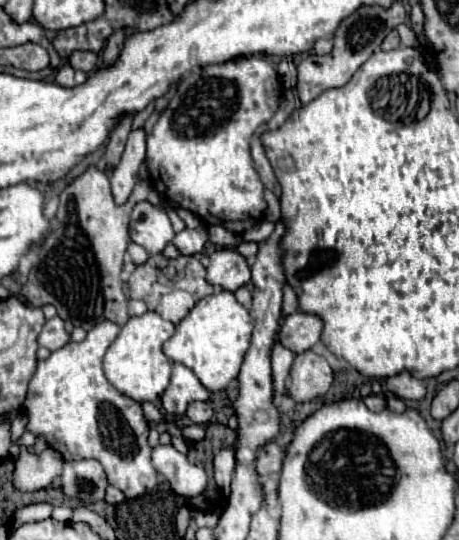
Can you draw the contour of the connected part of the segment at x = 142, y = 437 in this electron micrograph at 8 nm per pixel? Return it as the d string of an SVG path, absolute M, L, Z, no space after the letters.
M108 320L100 322L98 326L94 326L88 332L86 340L70 342L64 348L52 352L50 358L40 360L38 368L36 368L30 384L28 384L28 396L24 402L24 410L30 418L28 430L34 436L44 436L50 444L50 448L60 450L64 460L80 460L80 458L98 460L102 464L102 468L106 470L108 482L114 488L118 488L120 492L124 492L126 498L136 498L144 492L154 490L158 484L158 478L156 478L156 470L154 470L152 460L150 460L152 448L146 442L148 424L144 420L140 404L136 404L134 400L116 392L114 386L106 380L106 376L102 372L102 358L106 354L106 348L118 336L118 332L120 332L118 324L108 322Z

